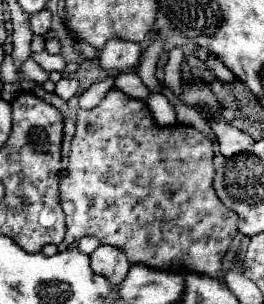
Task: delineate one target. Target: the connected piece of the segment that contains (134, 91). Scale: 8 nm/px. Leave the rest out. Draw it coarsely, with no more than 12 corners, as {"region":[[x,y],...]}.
{"region":[[137,73],[115,77],[115,89],[145,101],[149,89]]}

